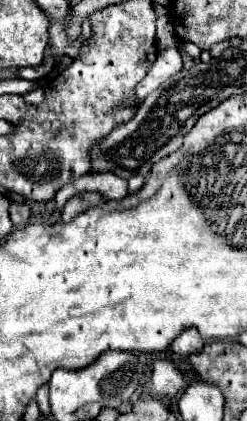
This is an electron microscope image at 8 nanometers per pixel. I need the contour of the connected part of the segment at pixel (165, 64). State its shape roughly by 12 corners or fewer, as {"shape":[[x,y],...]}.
{"shape":[[175,46],[163,48],[149,74],[135,86],[143,102],[163,80],[183,68]]}

